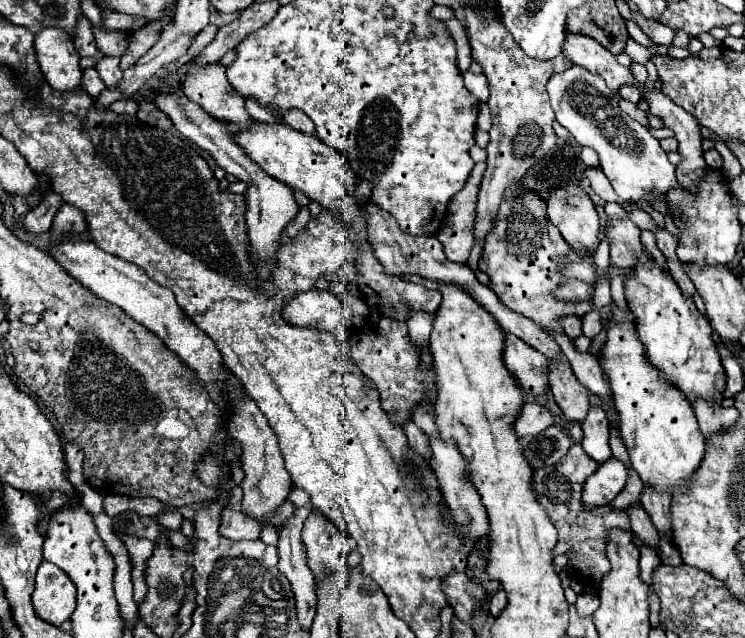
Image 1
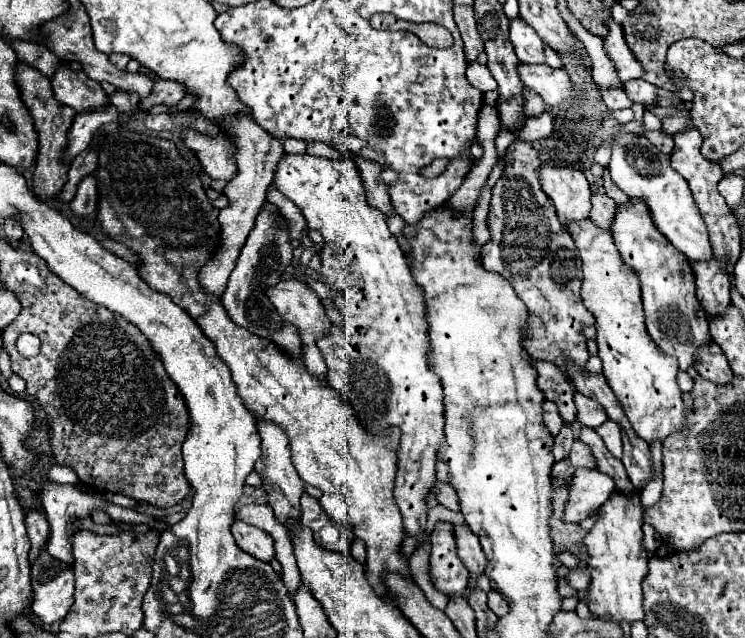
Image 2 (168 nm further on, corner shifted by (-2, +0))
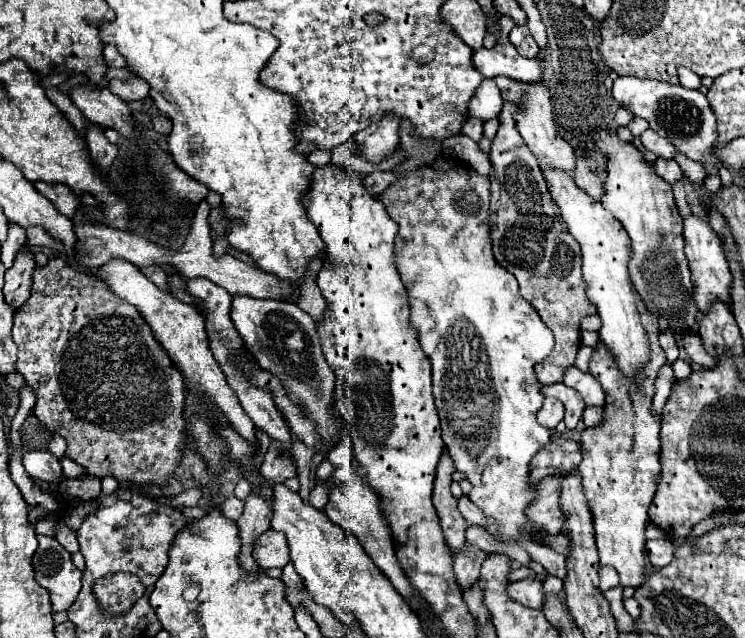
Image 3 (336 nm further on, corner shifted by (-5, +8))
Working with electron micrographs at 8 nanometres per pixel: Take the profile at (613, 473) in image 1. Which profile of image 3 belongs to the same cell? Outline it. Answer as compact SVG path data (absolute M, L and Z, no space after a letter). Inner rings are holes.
M547 476L541 482L535 484L535 502L531 502L531 506L527 506L527 518L531 518L531 522L555 536L559 534L561 522L563 522L563 512L559 506L559 480L561 476Z

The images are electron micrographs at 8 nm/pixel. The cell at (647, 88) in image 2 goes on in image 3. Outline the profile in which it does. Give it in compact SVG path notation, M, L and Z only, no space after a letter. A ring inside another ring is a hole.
M633 76L617 78L613 84L613 98L623 106L629 108L635 116L649 122L649 128L655 130L659 136L667 138L677 152L685 154L687 158L703 164L719 164L717 158L711 154L715 146L715 112L707 102L707 96L699 90L689 90L683 86L673 86L659 80L641 80Z

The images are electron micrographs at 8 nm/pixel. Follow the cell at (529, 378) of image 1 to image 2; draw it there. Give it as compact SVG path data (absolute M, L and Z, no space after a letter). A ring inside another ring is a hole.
M534 360L534 368L540 370L538 372L538 388L544 392L546 400L552 400L558 406L560 416L564 418L566 424L574 422L576 406L574 406L572 382L552 362L536 362Z

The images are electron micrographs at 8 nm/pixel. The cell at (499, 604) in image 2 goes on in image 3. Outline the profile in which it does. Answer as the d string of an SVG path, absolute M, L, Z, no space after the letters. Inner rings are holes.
M523 578L519 582L511 582L507 588L507 594L527 608L541 608L543 580L541 578Z

